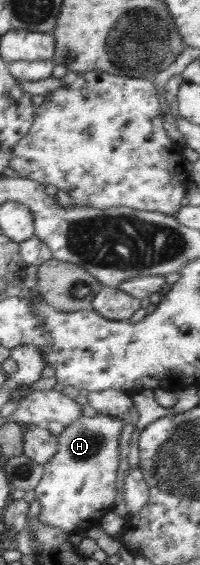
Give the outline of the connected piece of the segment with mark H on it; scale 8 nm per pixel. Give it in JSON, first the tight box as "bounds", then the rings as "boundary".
{"bounds":[34,415,124,534],"boundary":[[[109,415],[85,416],[74,420],[57,436],[57,452],[48,460],[43,468],[45,472],[34,488],[34,500],[41,504],[38,519],[50,527],[60,528],[68,534],[83,533],[92,524],[99,524],[105,512],[112,512],[115,496],[117,496],[117,468],[119,468],[118,443],[124,426],[123,417]]]}

